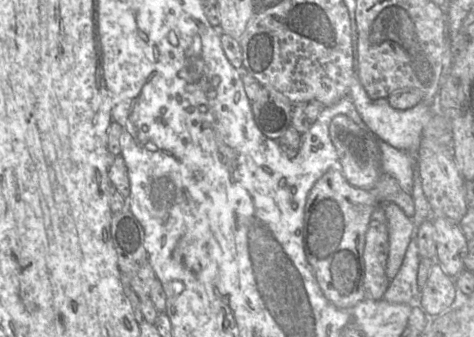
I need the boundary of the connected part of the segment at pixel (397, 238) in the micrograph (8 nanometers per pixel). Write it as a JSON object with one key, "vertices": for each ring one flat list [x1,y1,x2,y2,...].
{"vertices":[[387,203,384,210,389,236,386,276,392,281,402,265,405,252,409,242,415,235,416,228,412,218,407,217,396,204]]}

